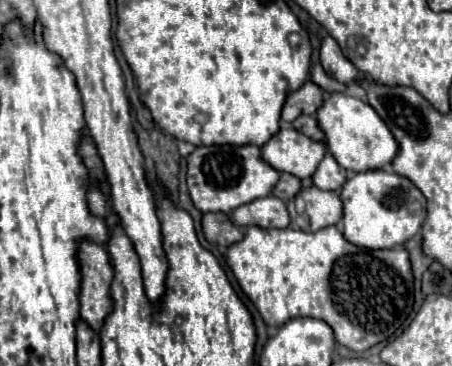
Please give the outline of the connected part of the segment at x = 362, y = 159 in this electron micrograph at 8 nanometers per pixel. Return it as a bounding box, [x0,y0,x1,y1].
[317,93,399,173]

